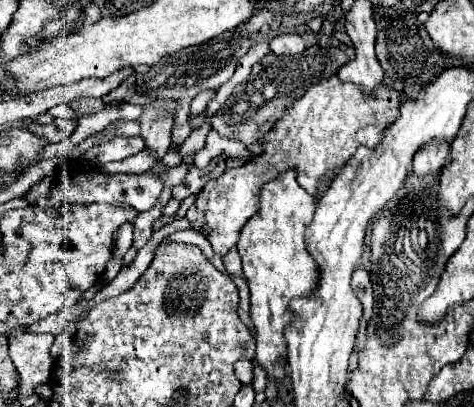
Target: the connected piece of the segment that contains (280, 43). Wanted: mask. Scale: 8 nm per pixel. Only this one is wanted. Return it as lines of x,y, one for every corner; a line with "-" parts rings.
279,35
271,41
271,50
279,56
296,55
305,51
305,43
299,35

